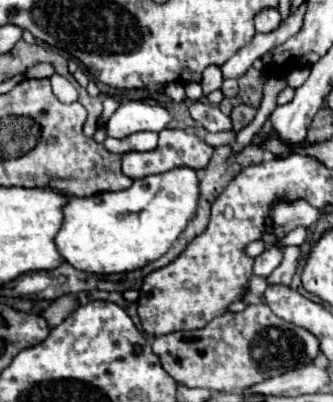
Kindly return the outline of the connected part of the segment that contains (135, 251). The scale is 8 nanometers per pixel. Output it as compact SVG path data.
M186 166L134 180L130 188L120 192L70 198L64 206L64 224L56 234L58 250L74 268L92 274L138 270L168 252L174 240L178 240L188 222L196 216L198 198L198 176Z

